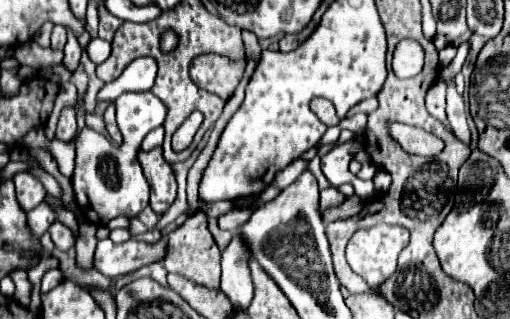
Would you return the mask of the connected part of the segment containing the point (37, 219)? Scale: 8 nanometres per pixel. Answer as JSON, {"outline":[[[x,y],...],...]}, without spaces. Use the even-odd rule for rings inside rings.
{"outline":[[[40,203],[36,209],[28,213],[28,225],[32,227],[32,233],[36,237],[42,237],[42,233],[48,231],[48,227],[56,221],[56,209],[50,203]]]}

